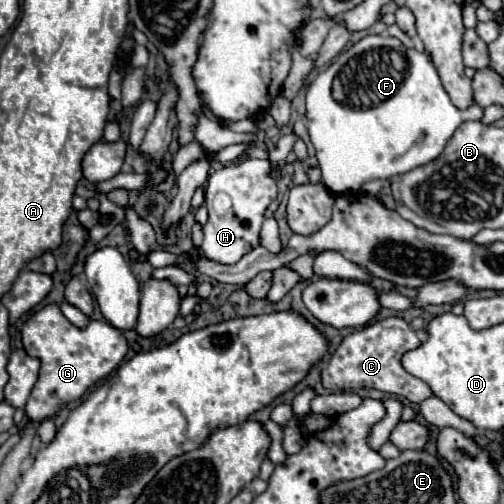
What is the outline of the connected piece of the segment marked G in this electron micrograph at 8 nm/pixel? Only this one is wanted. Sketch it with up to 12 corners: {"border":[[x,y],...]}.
{"border":[[51,304],[23,326],[41,360],[24,411],[55,416],[127,354],[105,320],[75,328]]}

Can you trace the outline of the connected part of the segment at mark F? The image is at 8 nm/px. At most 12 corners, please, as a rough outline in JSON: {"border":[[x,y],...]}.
{"border":[[361,38],[307,92],[333,194],[433,162],[455,108],[429,54]]}

